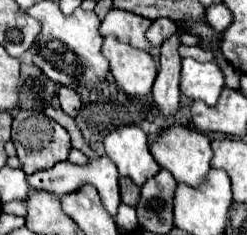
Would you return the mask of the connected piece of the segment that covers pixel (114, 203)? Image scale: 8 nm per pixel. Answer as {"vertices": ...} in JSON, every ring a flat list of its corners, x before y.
{"vertices":[[99,155,97,159,89,159,89,163,85,165,73,165,69,161,61,161,61,163,55,163,51,169,43,169,43,171,37,171,29,177,29,185,33,189,45,189,45,191,51,191,55,193,57,197,65,197,69,193,75,193,79,191,83,185,93,185,105,205,105,209,115,217,117,213,117,207,121,203,119,199,119,185,117,185,117,179,119,179,119,173,117,173,117,167,109,161,107,155]]}

